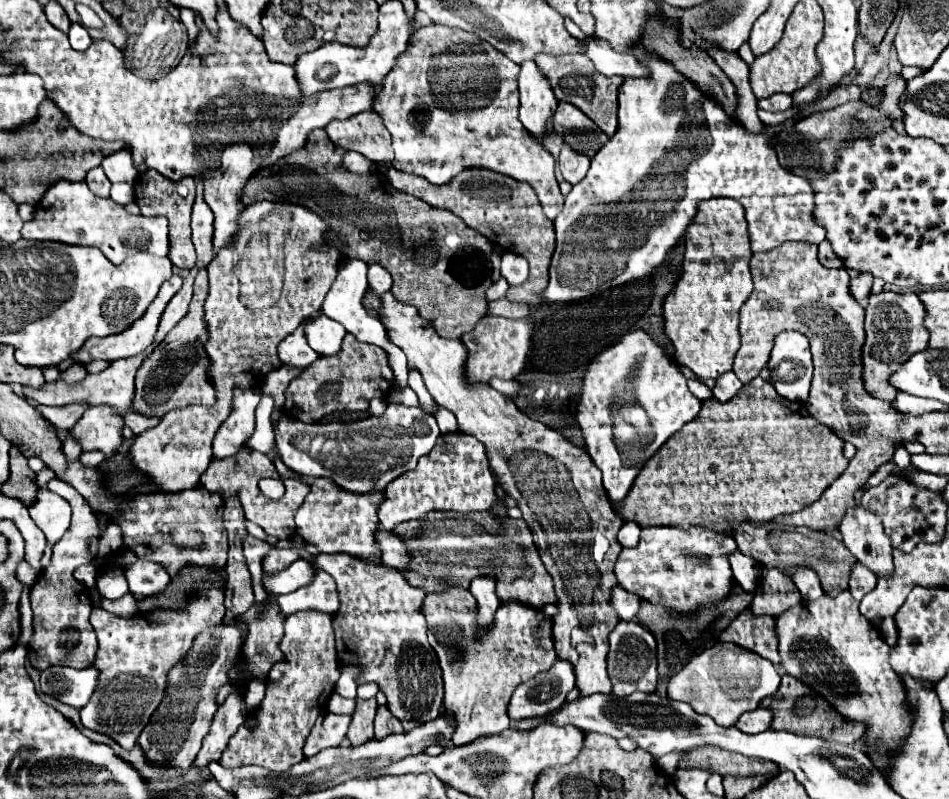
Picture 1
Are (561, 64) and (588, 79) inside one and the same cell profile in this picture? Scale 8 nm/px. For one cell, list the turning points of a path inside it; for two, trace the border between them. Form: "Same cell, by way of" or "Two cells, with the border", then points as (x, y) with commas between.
Same cell, by way of (585, 81)

